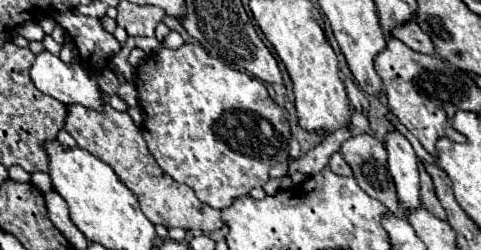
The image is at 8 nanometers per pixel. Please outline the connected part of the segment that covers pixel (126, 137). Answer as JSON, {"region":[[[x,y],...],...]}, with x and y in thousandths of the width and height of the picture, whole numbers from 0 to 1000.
{"region":[[[214,396],[210,436],[185,436],[173,420],[143,420],[135,516],[148,532],[148,548],[160,564],[160,580],[177,604],[185,604],[193,628],[222,652],[247,716],[277,764],[277,780],[289,796],[293,844],[314,892],[335,892],[347,916],[351,908],[376,908],[385,924],[422,924],[443,932],[451,924],[464,884],[459,852],[426,812],[418,812],[401,756],[389,740],[368,732],[351,700],[339,692],[339,676],[326,660],[318,620],[306,596],[306,572],[297,556],[297,532],[289,508],[281,508],[277,476],[264,444],[239,444],[222,396]]]}

